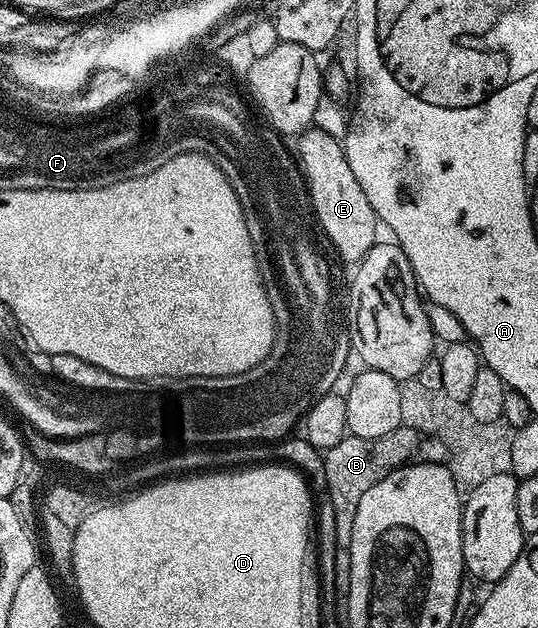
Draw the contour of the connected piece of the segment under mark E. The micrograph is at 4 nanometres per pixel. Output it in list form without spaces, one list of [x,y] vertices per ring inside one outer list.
[[[308,128],[298,135],[297,141],[299,141],[297,161],[307,183],[307,193],[311,195],[311,207],[315,209],[318,229],[336,255],[340,254],[345,261],[351,262],[350,264],[357,264],[377,241],[377,235],[375,235],[377,219],[369,204],[369,196],[365,196],[361,184],[357,184],[357,176],[353,176],[353,168],[349,168],[349,160],[345,156],[340,139],[334,138],[325,131]]]

